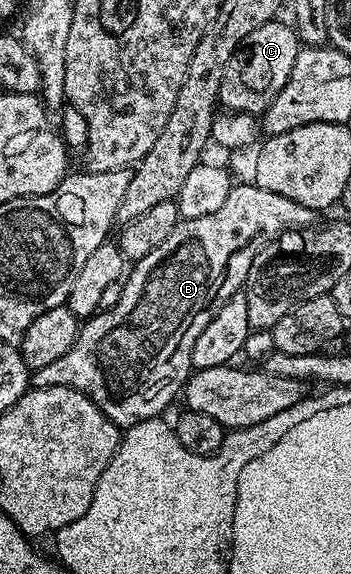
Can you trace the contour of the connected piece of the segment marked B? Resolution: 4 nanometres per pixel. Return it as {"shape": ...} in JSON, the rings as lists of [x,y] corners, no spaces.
{"shape":[[[249,184],[249,186],[233,185],[222,208],[218,208],[216,212],[212,212],[210,215],[199,216],[197,219],[183,219],[177,222],[174,232],[170,232],[170,236],[166,236],[166,240],[162,240],[162,244],[158,244],[158,248],[154,248],[154,252],[150,252],[150,256],[146,256],[140,262],[135,263],[127,271],[126,277],[123,279],[124,287],[122,288],[122,296],[118,299],[118,304],[115,304],[114,308],[109,310],[101,310],[87,319],[81,325],[74,344],[70,344],[70,352],[66,352],[66,356],[58,356],[58,360],[54,360],[54,364],[46,364],[46,368],[38,368],[31,371],[31,385],[35,388],[46,388],[47,386],[69,386],[74,388],[87,396],[115,426],[121,428],[142,424],[142,420],[161,417],[165,413],[163,410],[175,398],[177,401],[181,397],[184,385],[188,383],[189,377],[193,373],[192,357],[194,356],[194,344],[198,340],[198,336],[202,336],[202,331],[206,329],[206,324],[210,324],[210,320],[214,316],[218,316],[218,308],[222,308],[222,304],[226,304],[228,298],[241,293],[244,281],[248,279],[250,264],[254,264],[254,256],[258,256],[261,248],[268,245],[269,242],[272,242],[285,230],[299,230],[311,227],[314,222],[312,218],[314,218],[313,210],[298,204],[294,200],[290,200],[286,196],[278,196],[278,192],[266,192],[266,188],[255,184]]]}

